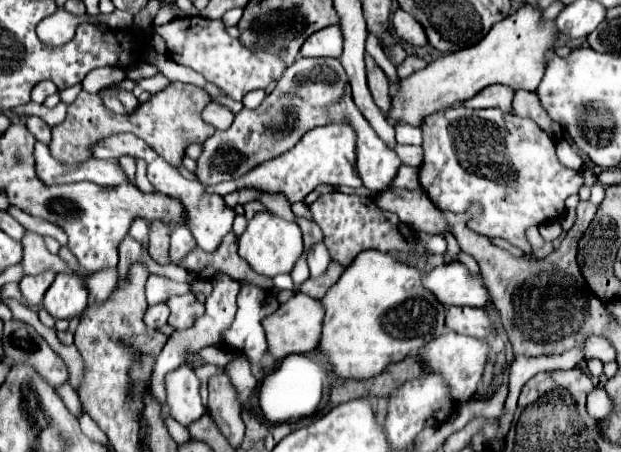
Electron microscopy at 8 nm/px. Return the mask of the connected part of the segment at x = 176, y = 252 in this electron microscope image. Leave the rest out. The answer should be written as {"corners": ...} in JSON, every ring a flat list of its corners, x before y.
{"corners":[[187,225,175,227,175,229,173,229,173,235,171,235,171,249,169,249,171,261,173,261,173,263,181,261,193,247,195,247,195,239,193,239,189,227,187,227]]}

